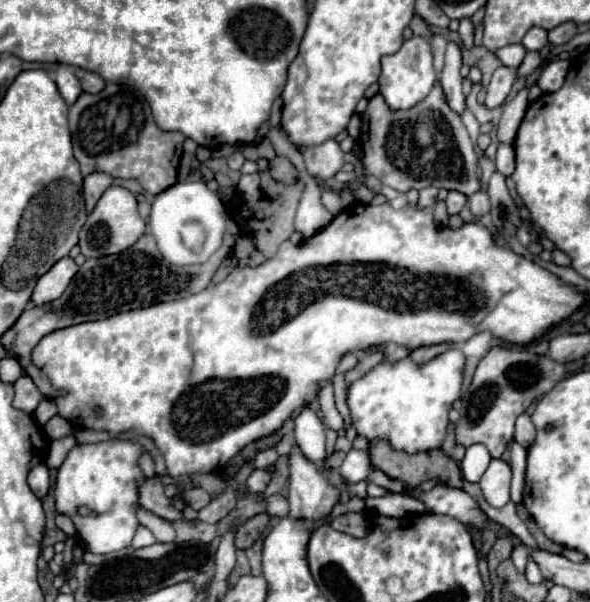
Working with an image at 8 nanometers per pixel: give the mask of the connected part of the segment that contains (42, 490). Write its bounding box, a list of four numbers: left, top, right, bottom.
[28,464,50,498]

